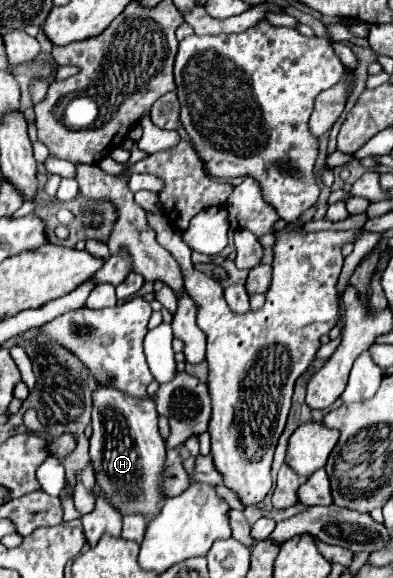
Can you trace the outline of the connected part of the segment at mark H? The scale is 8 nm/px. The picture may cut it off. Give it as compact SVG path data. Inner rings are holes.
M98 384L92 392L92 438L90 460L96 482L102 486L106 500L120 514L144 514L152 520L162 506L162 470L166 448L158 432L156 406L148 398L130 398L110 386Z

